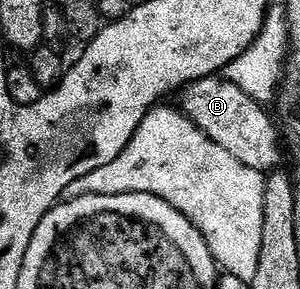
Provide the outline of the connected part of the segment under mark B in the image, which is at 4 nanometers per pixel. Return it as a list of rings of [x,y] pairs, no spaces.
[[[219,76],[202,78],[192,82],[182,91],[181,109],[209,140],[221,144],[229,156],[237,156],[245,168],[271,172],[280,165],[283,158],[284,143],[281,141],[281,130],[266,114],[264,103],[251,98],[237,84],[228,82]]]

